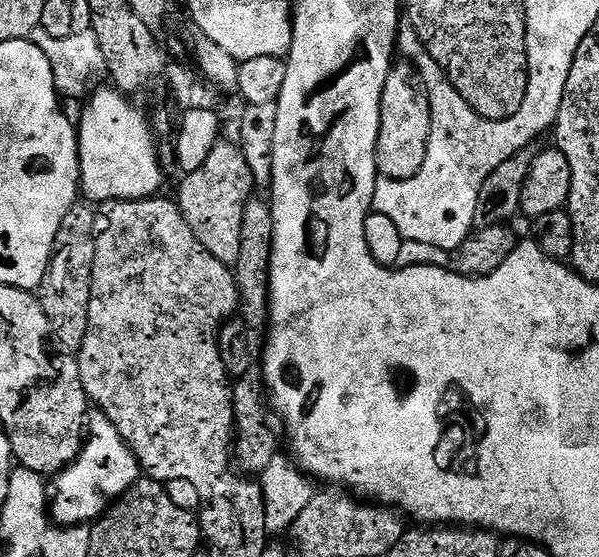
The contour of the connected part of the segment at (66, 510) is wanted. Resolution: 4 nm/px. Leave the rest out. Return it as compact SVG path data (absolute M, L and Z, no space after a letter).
M99 412L93 413L86 422L86 437L84 439L83 446L80 447L80 455L76 457L76 459L72 461L64 470L61 470L59 474L55 475L54 482L56 482L56 490L54 486L54 493L50 498L51 517L64 526L91 523L93 520L99 518L100 515L103 514L104 511L116 501L116 499L121 498L121 496L134 485L137 478L141 477L141 474L142 471L140 469L140 461L134 456L132 449L124 443L122 436L118 436L118 428L114 428L114 424L110 424L110 420L106 417L106 415Z

